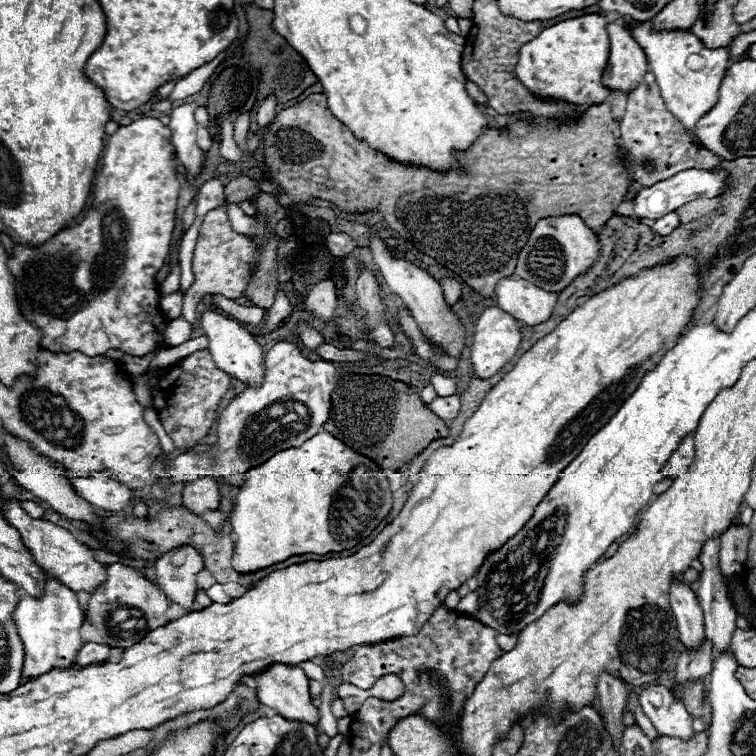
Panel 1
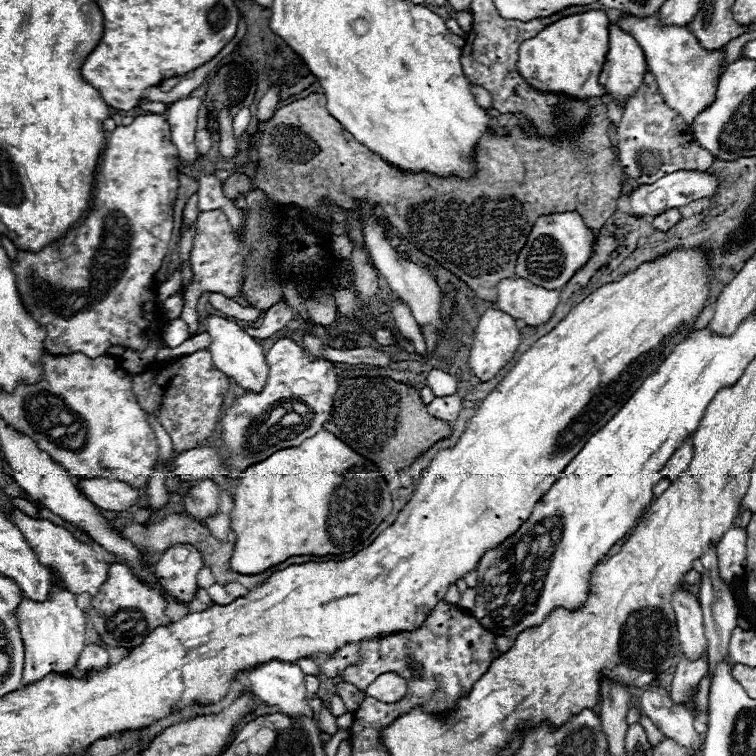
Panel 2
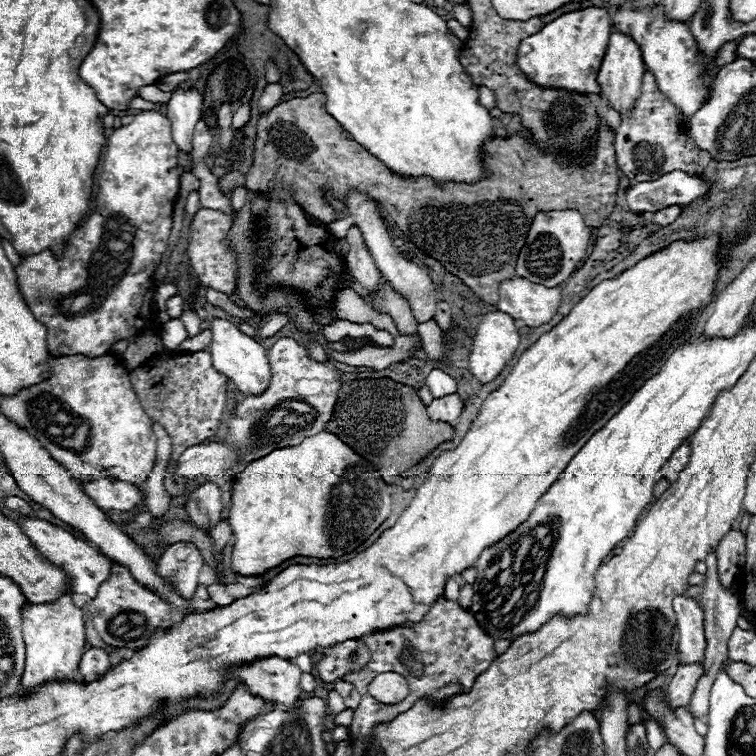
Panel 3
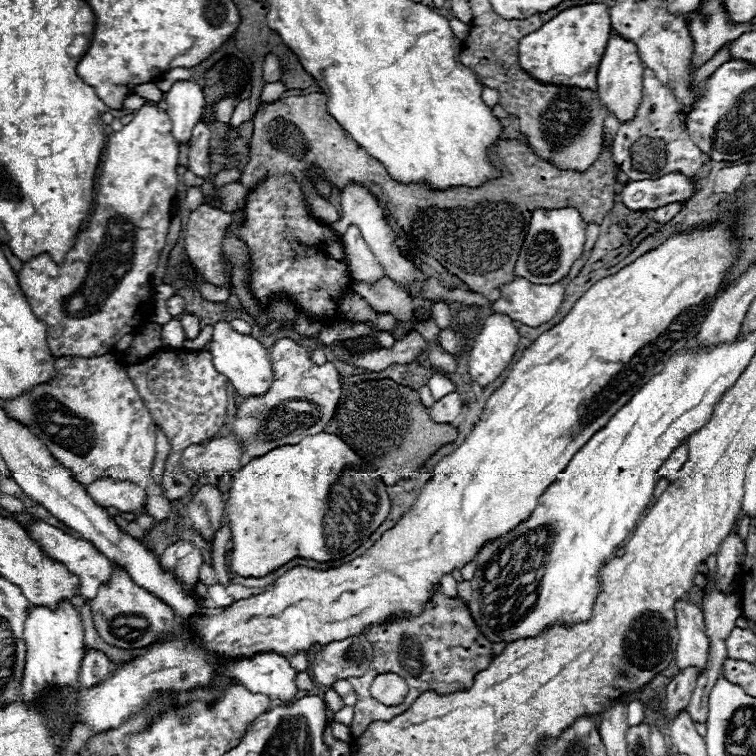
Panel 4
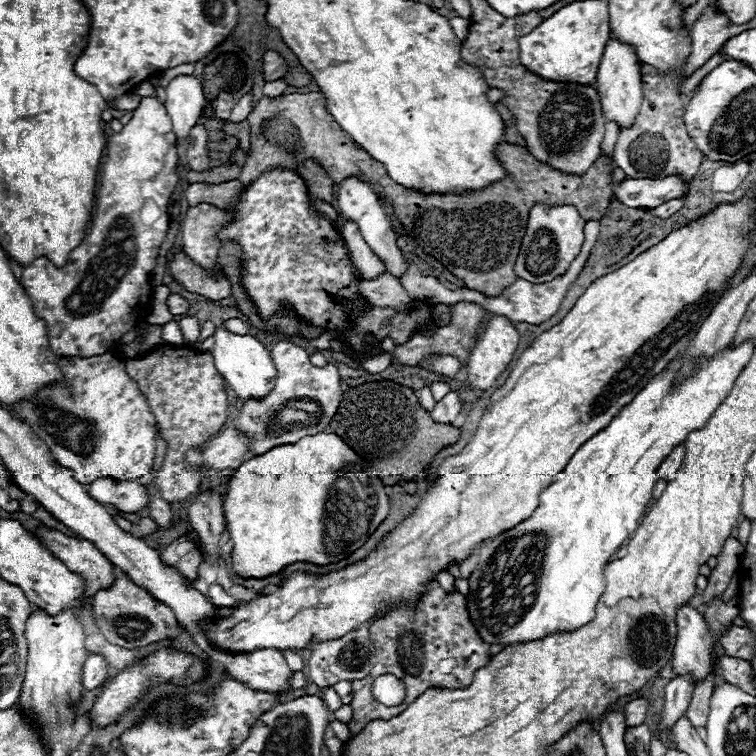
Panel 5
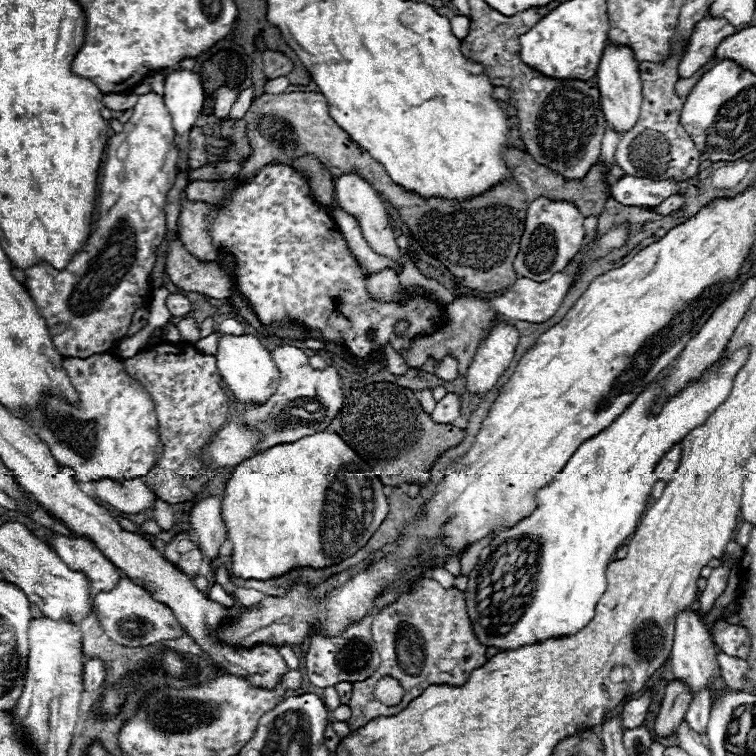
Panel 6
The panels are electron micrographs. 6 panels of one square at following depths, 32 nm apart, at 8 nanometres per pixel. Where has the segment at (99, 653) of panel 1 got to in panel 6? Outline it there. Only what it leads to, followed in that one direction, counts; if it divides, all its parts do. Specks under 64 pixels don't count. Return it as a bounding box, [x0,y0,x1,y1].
[82,658,106,692]

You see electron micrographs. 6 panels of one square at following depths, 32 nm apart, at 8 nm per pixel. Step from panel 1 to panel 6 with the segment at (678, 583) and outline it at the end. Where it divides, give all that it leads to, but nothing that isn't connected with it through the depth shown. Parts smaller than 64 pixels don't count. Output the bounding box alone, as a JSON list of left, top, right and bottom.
[672,608,724,696]

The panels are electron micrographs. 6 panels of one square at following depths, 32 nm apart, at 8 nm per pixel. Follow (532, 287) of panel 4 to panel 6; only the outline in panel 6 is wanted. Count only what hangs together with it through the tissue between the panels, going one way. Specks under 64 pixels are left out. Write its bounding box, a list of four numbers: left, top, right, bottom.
[490,216,598,324]

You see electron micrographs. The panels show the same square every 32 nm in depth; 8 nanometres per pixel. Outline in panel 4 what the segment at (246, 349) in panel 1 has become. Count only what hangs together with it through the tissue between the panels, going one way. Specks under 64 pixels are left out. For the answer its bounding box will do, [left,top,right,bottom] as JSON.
[208,320,274,398]

